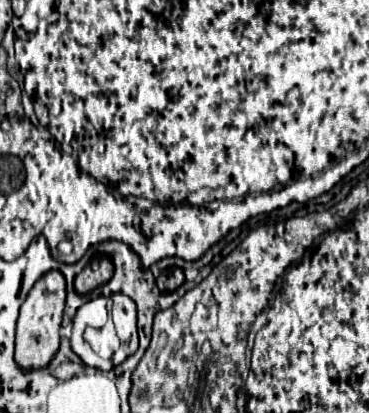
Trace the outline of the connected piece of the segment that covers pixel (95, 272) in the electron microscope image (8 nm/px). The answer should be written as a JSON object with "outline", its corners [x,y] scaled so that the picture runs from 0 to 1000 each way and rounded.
{"outline":[[[274,622],[263,642],[236,642],[209,671],[203,671],[203,705],[214,714],[230,714],[252,700],[263,700],[268,690],[290,685],[306,666],[306,642],[290,622]]]}

